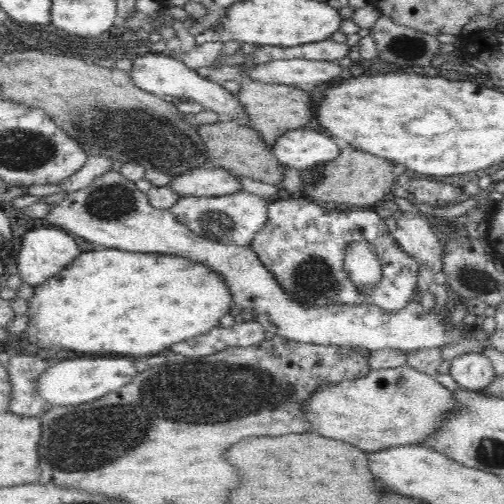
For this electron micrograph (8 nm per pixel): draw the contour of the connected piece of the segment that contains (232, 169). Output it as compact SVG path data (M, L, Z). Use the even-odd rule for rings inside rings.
M238 121L217 122L200 125L199 133L207 146L207 154L209 154L211 162L230 173L275 186L288 178L288 170L277 159L273 146L267 144L263 133L258 132L253 126L250 127Z

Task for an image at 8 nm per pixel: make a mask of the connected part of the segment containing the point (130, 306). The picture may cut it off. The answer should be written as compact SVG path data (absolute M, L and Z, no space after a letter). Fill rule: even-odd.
M118 249L93 250L80 253L64 270L56 272L54 276L48 277L44 282L34 286L34 293L28 299L28 330L26 340L34 344L40 350L74 350L74 352L88 352L88 354L124 354L124 356L156 356L158 352L170 348L172 344L198 336L200 333L208 332L208 329L219 325L219 319L227 314L232 307L228 291L224 290L224 283L220 283L220 277L206 270L202 265L190 264L184 266L186 260L182 258L168 258L168 256L144 256L140 252L128 252Z

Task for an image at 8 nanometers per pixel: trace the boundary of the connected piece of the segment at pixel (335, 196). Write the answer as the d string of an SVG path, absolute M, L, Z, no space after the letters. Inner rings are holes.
M347 146L341 150L334 163L302 172L304 189L300 194L323 204L334 202L366 207L366 204L376 204L379 201L392 202L392 198L388 200L386 196L392 192L400 178L394 174L394 168L396 164L392 164L390 160L372 156L372 153L362 152L354 146Z

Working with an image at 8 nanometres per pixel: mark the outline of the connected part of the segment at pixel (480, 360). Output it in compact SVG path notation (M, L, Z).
M476 348L473 351L456 352L451 356L451 376L460 387L481 392L494 380L494 365L490 358Z

